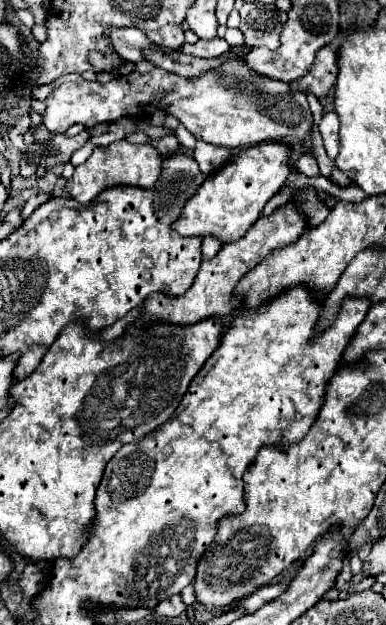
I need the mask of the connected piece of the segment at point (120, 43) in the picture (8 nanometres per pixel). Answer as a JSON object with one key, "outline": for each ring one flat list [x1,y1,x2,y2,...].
{"outline":[[116,28,114,32,110,32,110,38,114,42,116,52,130,62,144,62,144,50,146,48,158,48,154,46,140,30,136,28]]}

